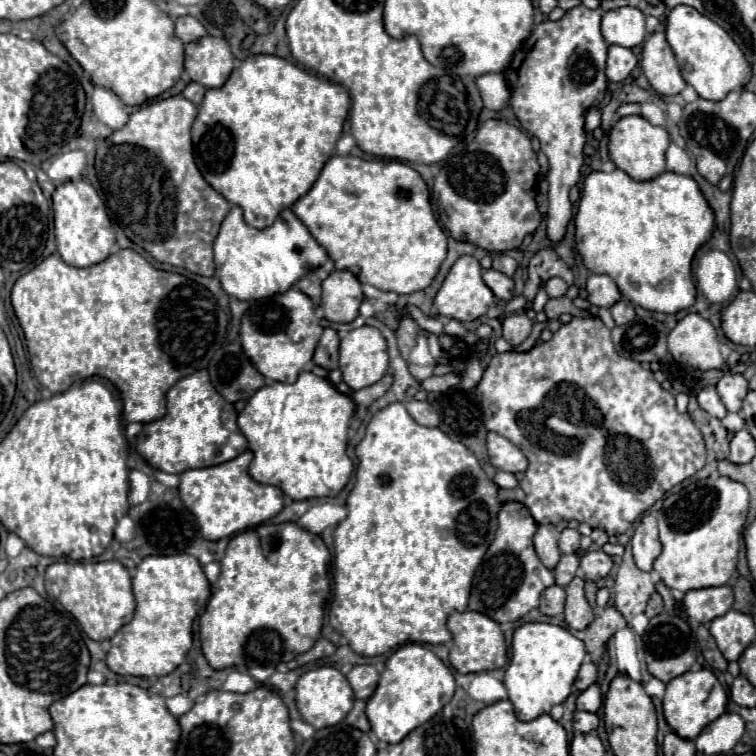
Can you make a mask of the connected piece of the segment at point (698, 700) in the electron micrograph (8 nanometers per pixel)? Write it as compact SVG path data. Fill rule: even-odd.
M708 668L690 670L684 676L676 676L676 680L670 680L664 694L664 718L670 724L670 728L680 736L694 740L708 724L712 724L718 716L726 712L726 692L718 678Z

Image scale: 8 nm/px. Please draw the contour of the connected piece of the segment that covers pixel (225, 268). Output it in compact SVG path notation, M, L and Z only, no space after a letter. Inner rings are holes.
M234 206L214 240L216 278L223 290L238 300L260 300L284 294L308 272L324 266L326 260L328 252L324 252L290 208L284 208L272 226L256 230L244 222L242 208Z

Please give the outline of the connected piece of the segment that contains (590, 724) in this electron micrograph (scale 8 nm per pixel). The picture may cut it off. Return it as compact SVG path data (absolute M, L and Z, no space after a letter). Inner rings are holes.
M574 712L574 730L592 732L598 728L598 716L592 712Z

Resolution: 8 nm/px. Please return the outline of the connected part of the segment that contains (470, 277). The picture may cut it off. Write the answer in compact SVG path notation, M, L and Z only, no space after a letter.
M460 256L456 264L450 268L446 280L442 282L442 288L438 290L434 298L434 310L436 314L446 316L446 318L454 318L460 322L474 322L482 318L490 310L490 306L494 306L494 302L496 298L492 290L482 282L480 262L474 256Z

